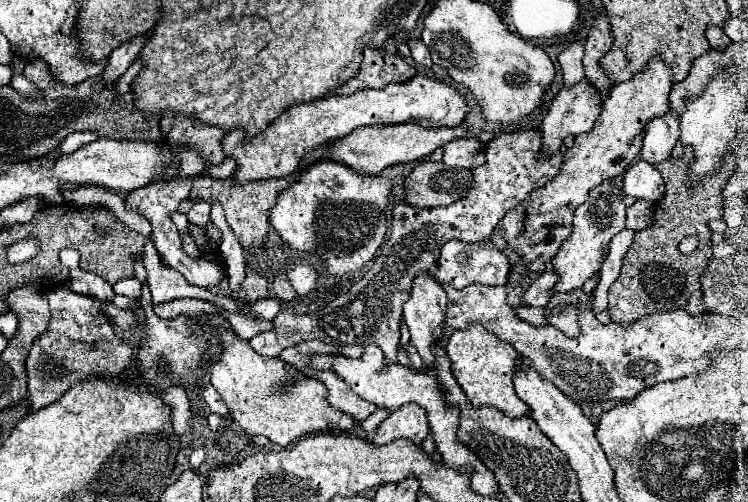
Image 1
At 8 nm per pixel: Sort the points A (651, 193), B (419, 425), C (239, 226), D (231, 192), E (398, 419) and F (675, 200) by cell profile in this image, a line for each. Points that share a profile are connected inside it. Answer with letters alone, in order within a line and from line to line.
A
B E
C D
F

